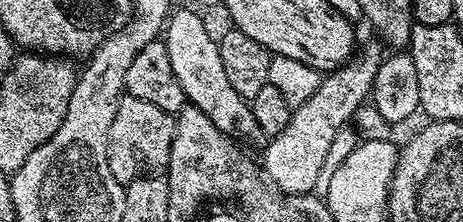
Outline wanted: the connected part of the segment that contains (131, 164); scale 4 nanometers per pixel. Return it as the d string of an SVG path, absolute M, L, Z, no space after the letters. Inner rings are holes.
M122 96L119 111L115 111L115 123L111 123L107 151L111 175L115 175L121 185L130 185L134 177L138 176L137 165L146 165L149 171L161 171L168 166L174 120L174 114L155 107L155 103L147 103L147 99Z

